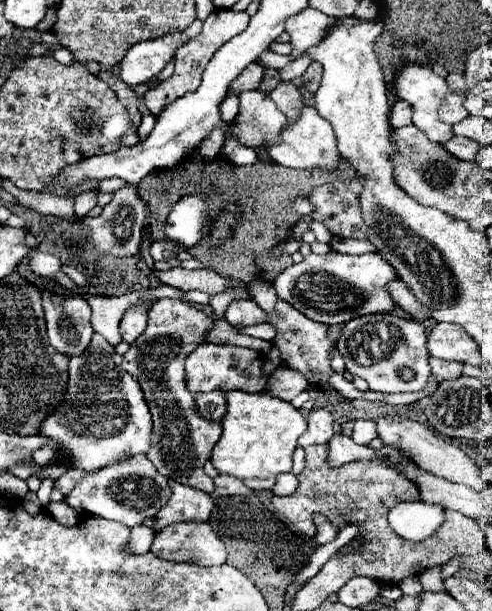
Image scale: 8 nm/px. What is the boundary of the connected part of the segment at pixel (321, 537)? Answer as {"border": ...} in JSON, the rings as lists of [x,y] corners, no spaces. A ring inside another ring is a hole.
{"border":[[[315,513],[315,515],[313,515],[313,523],[315,523],[315,527],[317,527],[315,541],[317,541],[319,545],[325,545],[325,543],[329,543],[329,541],[335,539],[335,535],[337,535],[337,527],[327,519],[327,515],[323,515],[323,513]]]}

